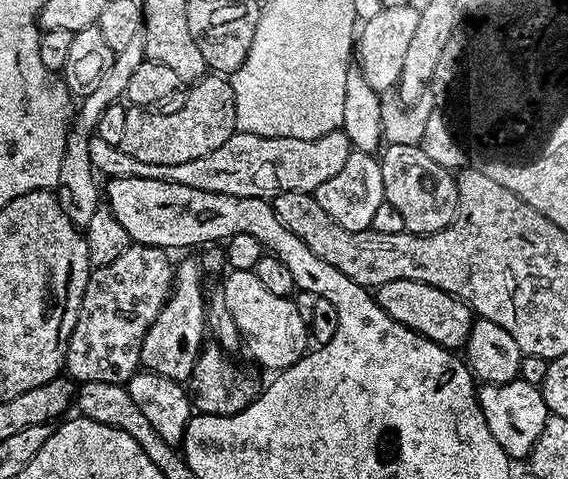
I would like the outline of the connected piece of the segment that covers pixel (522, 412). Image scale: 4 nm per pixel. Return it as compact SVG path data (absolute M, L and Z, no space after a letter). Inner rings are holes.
M519 378L505 384L481 383L476 402L482 410L484 424L490 426L490 434L498 442L501 453L513 461L527 458L534 444L538 442L538 434L542 434L542 426L546 426L550 415L540 389Z

